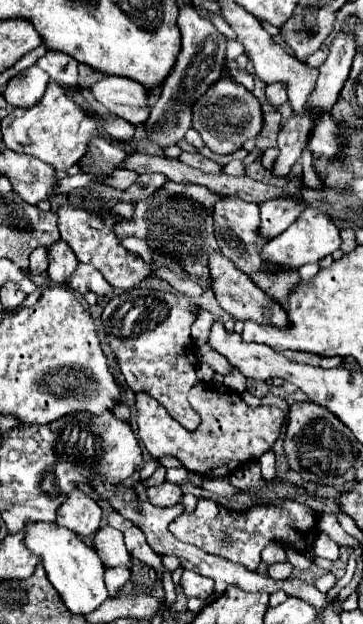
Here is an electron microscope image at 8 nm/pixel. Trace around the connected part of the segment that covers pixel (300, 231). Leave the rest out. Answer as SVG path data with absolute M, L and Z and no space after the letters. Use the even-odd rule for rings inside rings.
M304 209L302 217L298 217L298 221L290 225L290 229L286 229L278 237L274 237L270 243L266 243L266 249L262 249L262 253L266 259L274 261L280 267L298 269L306 263L316 263L324 259L326 255L332 255L336 249L340 249L340 245L342 245L342 239L340 239L340 229L336 227L336 223L318 209Z

